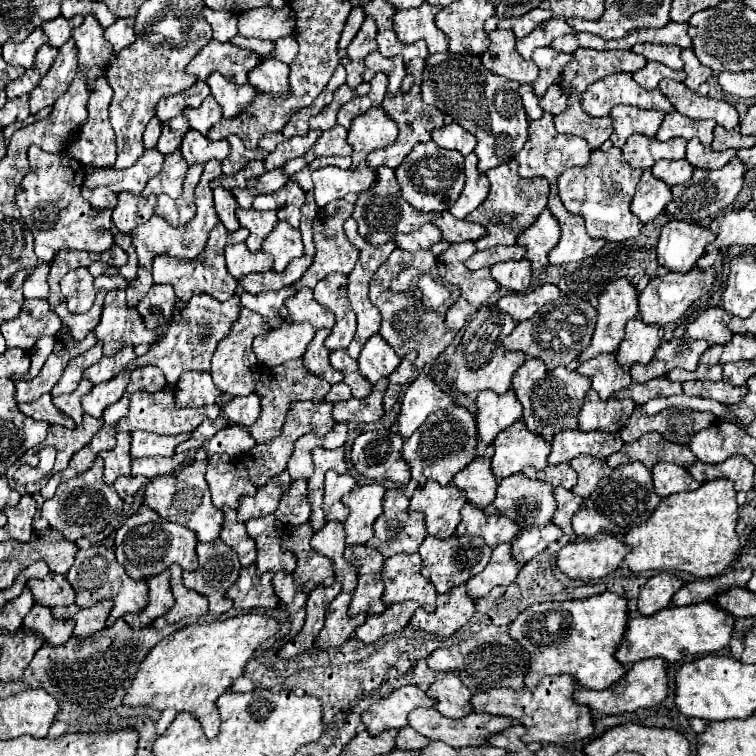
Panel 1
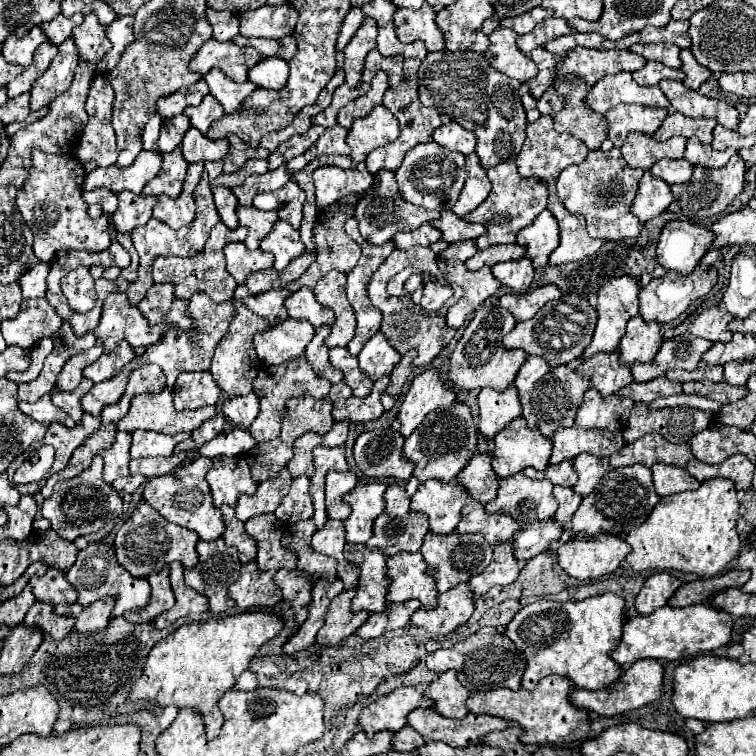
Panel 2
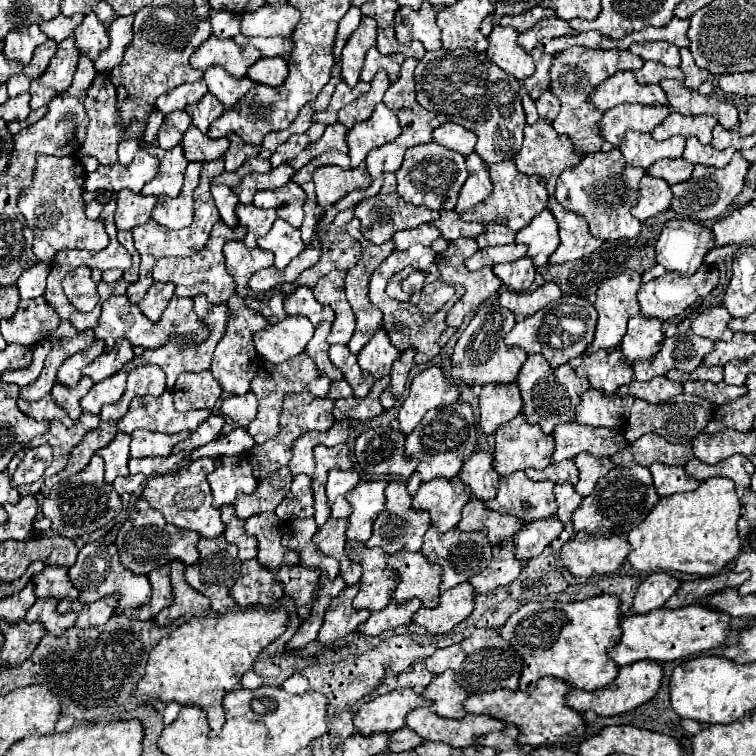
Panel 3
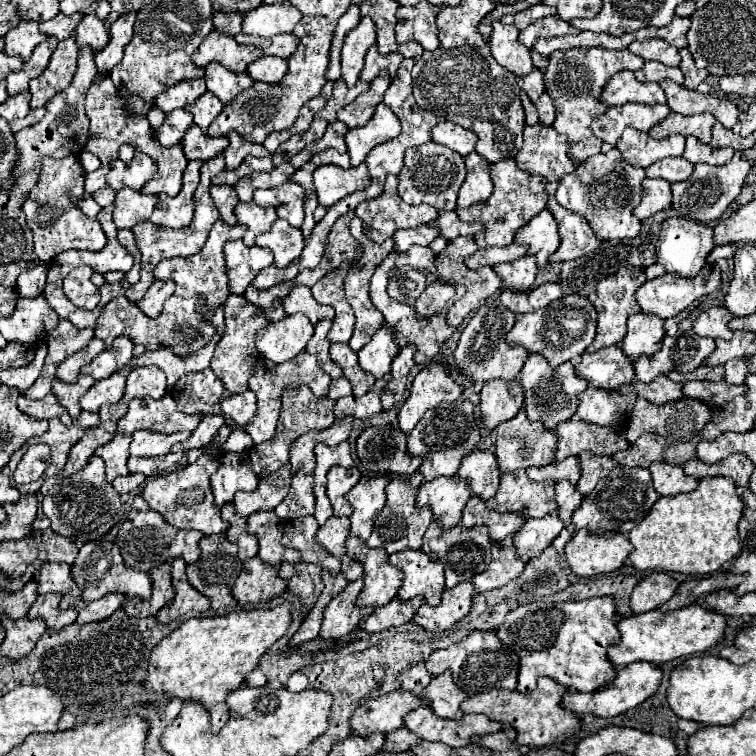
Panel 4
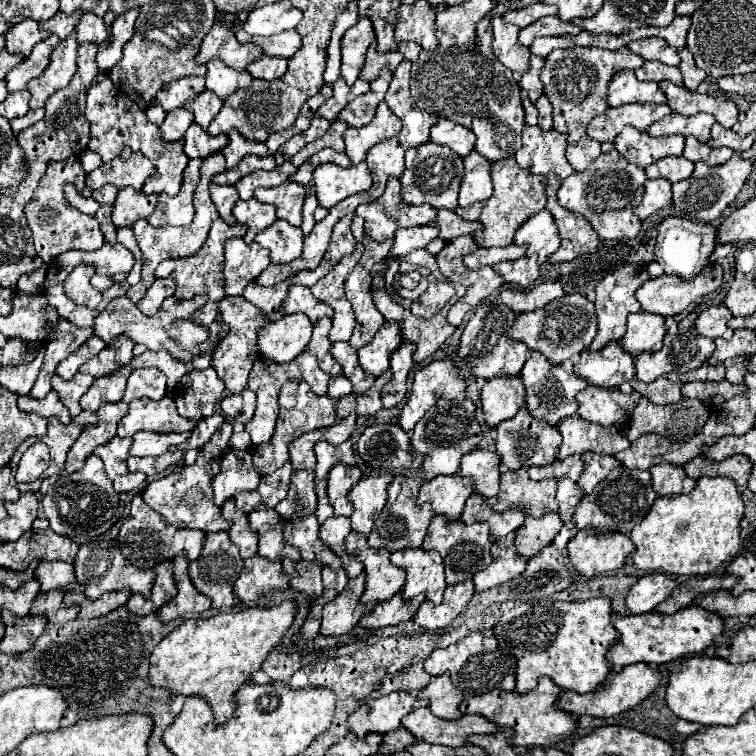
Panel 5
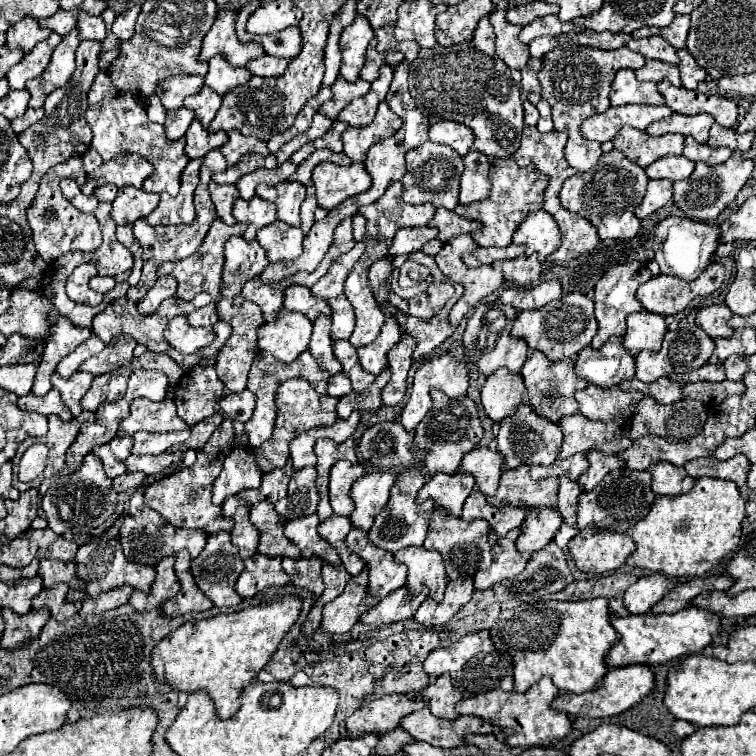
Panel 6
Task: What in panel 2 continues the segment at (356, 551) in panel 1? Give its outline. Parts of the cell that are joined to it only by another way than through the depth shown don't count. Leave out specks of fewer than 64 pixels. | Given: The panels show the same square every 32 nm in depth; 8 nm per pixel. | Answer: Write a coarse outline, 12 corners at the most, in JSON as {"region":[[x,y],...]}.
{"region":[[346,544],[360,568],[352,612],[386,606],[386,558],[378,548]]}

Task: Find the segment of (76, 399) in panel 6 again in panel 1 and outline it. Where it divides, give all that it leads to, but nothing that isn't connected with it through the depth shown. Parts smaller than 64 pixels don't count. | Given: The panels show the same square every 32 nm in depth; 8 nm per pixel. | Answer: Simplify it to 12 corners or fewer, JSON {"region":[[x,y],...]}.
{"region":[[80,380],[72,394],[54,398],[58,410],[76,424],[82,422],[84,410],[80,398],[94,384]]}

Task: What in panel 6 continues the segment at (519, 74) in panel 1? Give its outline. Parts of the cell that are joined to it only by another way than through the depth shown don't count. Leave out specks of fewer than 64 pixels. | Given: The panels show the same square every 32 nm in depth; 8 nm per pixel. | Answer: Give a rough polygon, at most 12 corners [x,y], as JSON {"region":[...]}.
{"region":[[506,12],[490,14],[496,54],[508,68],[522,70],[530,52],[518,40],[520,26]]}

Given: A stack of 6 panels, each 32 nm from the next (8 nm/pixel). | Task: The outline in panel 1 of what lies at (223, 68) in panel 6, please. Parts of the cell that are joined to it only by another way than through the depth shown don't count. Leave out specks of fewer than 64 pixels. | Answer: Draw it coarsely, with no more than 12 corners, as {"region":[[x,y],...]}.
{"region":[[218,72],[208,78],[222,118],[234,120],[256,90],[236,86]]}

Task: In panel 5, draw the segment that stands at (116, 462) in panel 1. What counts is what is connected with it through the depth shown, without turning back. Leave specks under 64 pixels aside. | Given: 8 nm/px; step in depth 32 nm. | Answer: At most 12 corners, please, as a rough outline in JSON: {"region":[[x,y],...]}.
{"region":[[116,436],[98,446],[106,476],[128,474],[126,460],[132,438]]}

